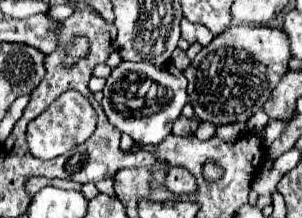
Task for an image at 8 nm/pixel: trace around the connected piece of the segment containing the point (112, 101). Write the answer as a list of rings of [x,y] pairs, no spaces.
[[[124,60],[106,80],[104,86],[104,112],[110,118],[110,124],[120,132],[126,132],[134,138],[134,142],[146,144],[160,144],[170,132],[174,120],[182,114],[184,104],[188,102],[186,94],[186,78],[174,76],[170,68],[158,68],[150,62],[128,62]]]

